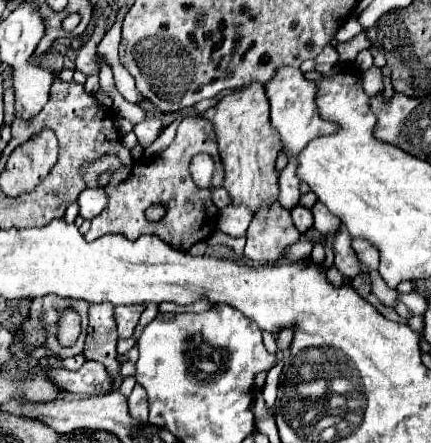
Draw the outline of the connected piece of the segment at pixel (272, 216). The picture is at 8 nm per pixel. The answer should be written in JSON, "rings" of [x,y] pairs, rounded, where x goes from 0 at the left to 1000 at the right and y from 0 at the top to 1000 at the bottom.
{"rings":[[[633,458],[624,476],[601,476],[578,517],[568,580],[592,598],[643,594],[661,585],[661,562],[689,549],[698,526],[675,503],[675,481],[661,476],[647,458]]]}

